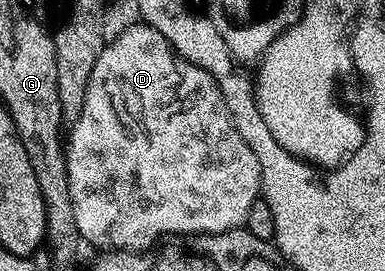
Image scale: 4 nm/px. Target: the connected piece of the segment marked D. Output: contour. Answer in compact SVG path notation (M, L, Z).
M139 23L130 26L116 39L105 44L90 74L82 111L71 122L70 127L72 134L67 134L66 152L70 175L70 199L74 203L74 223L78 223L81 238L85 242L97 245L97 250L143 254L159 237L164 237L167 233L209 235L225 233L228 229L238 229L247 222L250 207L261 196L258 159L247 146L246 139L238 135L218 83L209 73L202 71L202 67L190 63L185 57L178 56L172 49L172 44L157 29L149 25Z

